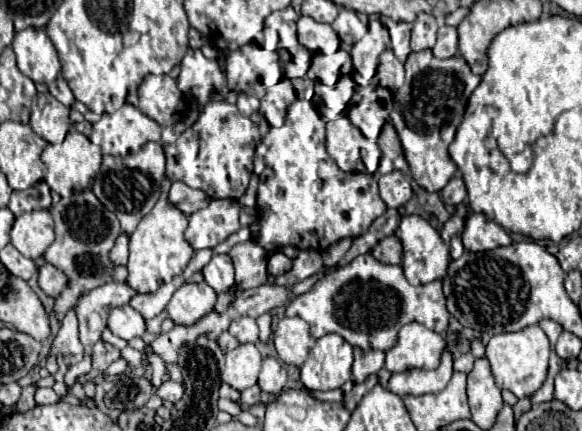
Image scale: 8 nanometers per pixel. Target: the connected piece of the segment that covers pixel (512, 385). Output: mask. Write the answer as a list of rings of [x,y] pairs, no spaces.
[[[535,324],[527,326],[519,332],[503,332],[497,336],[491,336],[487,342],[485,354],[491,362],[491,370],[495,376],[495,382],[503,390],[511,390],[517,398],[533,396],[545,382],[547,376],[547,360],[549,360],[549,340],[545,332]]]

